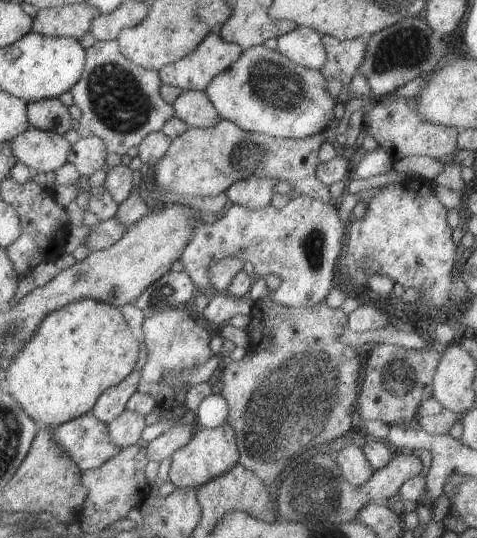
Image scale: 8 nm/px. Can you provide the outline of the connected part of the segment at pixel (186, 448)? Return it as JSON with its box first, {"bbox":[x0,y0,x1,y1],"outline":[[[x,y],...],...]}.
{"bbox":[168,423,238,489],"outline":[[[222,423],[214,428],[202,428],[195,432],[189,441],[171,455],[168,480],[177,488],[197,489],[216,475],[229,471],[238,462],[238,449],[232,427]]]}

